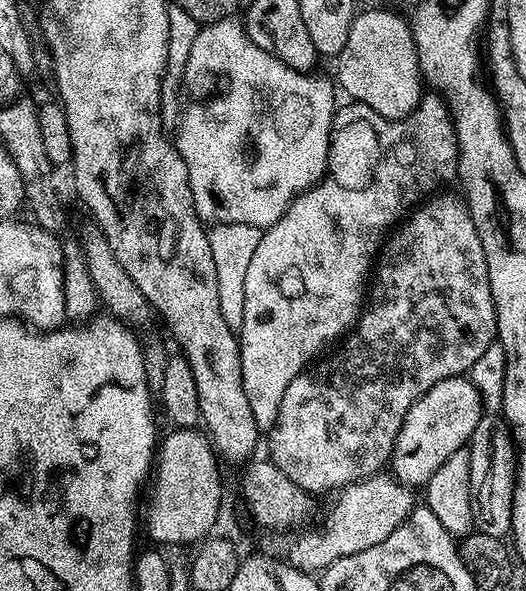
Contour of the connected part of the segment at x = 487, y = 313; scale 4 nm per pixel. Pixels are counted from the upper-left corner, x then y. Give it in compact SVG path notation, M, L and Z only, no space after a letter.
M436 195L425 200L411 215L405 216L399 222L395 232L385 240L378 254L378 266L375 275L371 278L370 292L367 294L362 314L351 332L343 338L339 346L341 349L337 353L329 352L323 359L317 360L303 373L299 373L290 383L290 387L286 387L286 395L282 395L276 422L266 437L267 456L276 464L278 471L286 475L286 479L290 479L295 485L305 489L307 493L319 495L319 493L330 492L331 494L333 491L345 489L355 481L362 481L366 477L379 474L383 470L380 468L383 465L385 468L386 462L391 458L392 448L398 439L398 431L412 404L426 391L430 391L434 383L442 383L442 379L467 374L484 352L493 348L497 340L494 295L490 291L490 275L486 255L482 251L482 239L478 239L478 231L474 227L474 219L470 215L467 204L459 196L456 196L457 198L440 196Z

